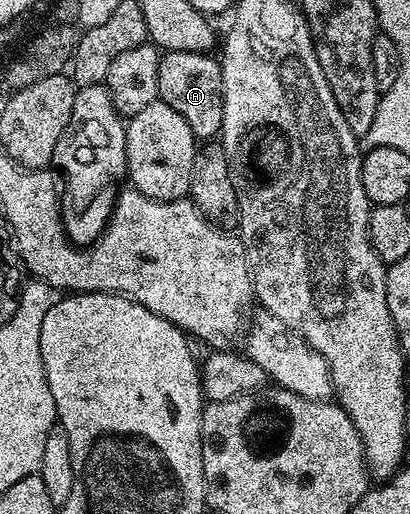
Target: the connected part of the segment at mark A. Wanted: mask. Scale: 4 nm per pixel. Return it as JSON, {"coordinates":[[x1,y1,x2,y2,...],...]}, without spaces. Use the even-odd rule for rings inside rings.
{"coordinates":[[168,50,160,57,157,68,158,101,169,104,178,112,195,133,196,139,211,140,223,128,223,85,221,84,221,62,210,53]]}

